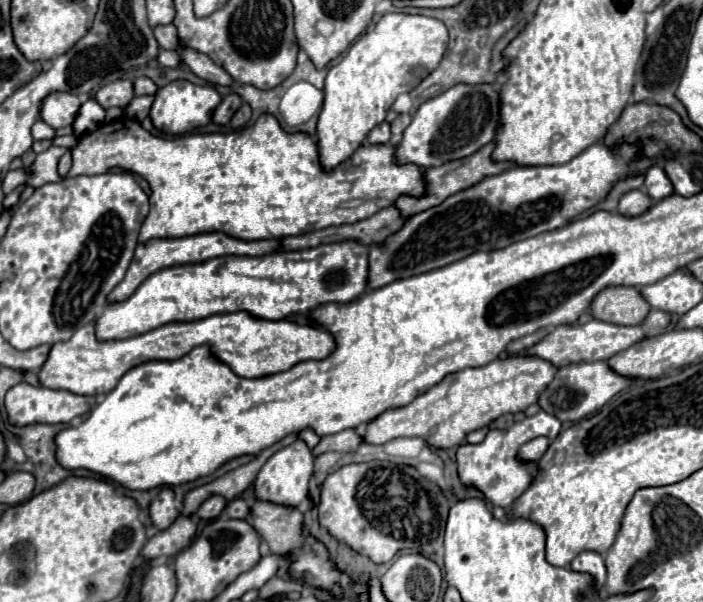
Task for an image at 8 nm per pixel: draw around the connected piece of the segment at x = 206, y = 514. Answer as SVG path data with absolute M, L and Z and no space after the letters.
M214 495L214 497L206 499L206 501L200 505L198 517L200 517L202 521L212 521L212 519L216 519L216 517L224 511L226 505L228 505L228 499L224 499L224 497L220 497L220 495Z

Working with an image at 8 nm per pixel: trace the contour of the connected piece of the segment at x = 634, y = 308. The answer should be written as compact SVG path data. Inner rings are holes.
M608 287L594 297L590 309L596 319L614 325L640 325L650 313L648 301L636 287Z

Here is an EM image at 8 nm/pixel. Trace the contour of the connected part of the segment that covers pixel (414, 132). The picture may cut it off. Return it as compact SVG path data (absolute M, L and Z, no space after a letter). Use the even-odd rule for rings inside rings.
M454 85L444 93L424 101L412 123L396 145L398 165L418 165L422 169L440 167L448 161L468 157L492 141L498 127L498 89L494 85ZM486 117L486 123L484 123Z

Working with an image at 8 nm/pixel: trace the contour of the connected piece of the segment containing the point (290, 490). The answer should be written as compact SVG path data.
M294 441L292 445L276 451L260 469L254 481L254 493L258 501L270 501L284 507L298 507L308 497L308 481L314 471L314 457L312 451L306 447L304 441Z

